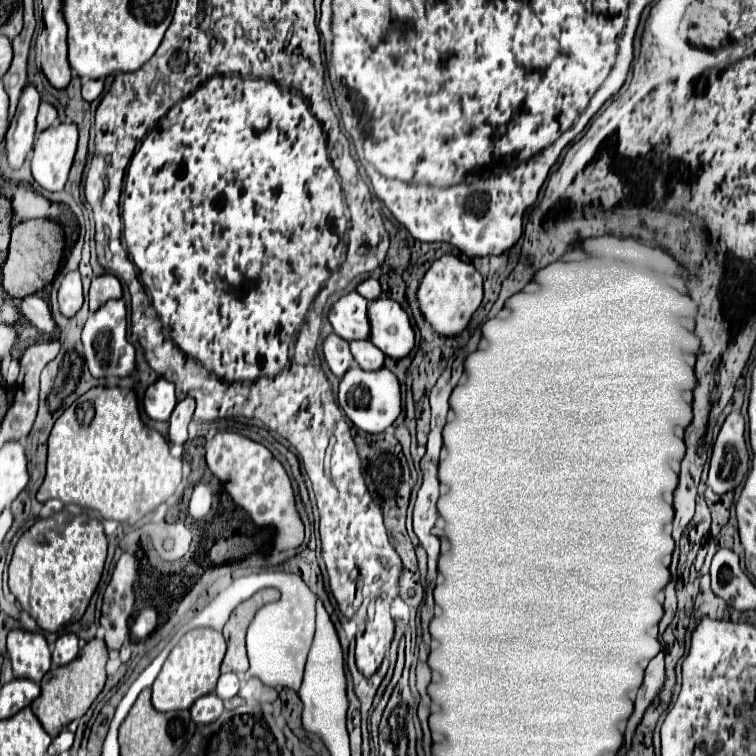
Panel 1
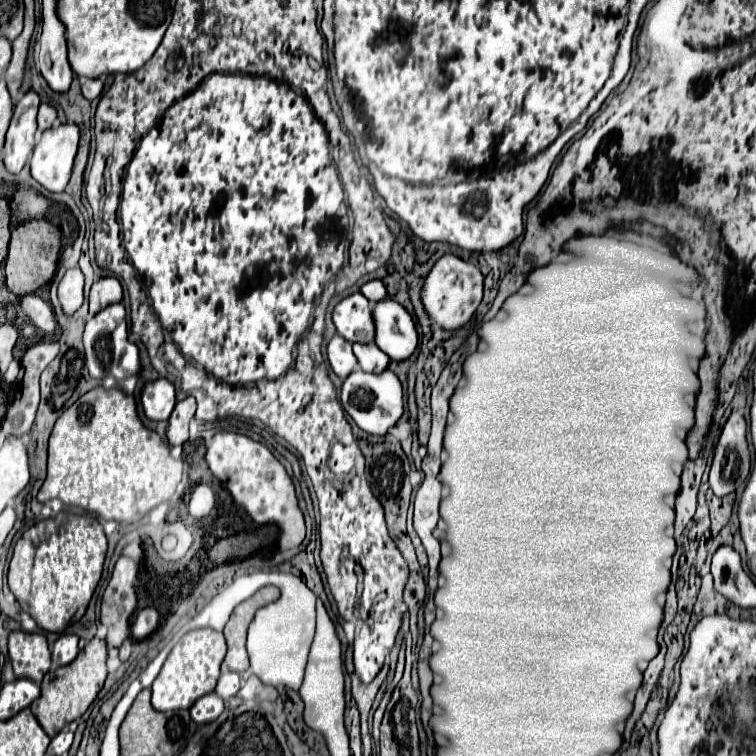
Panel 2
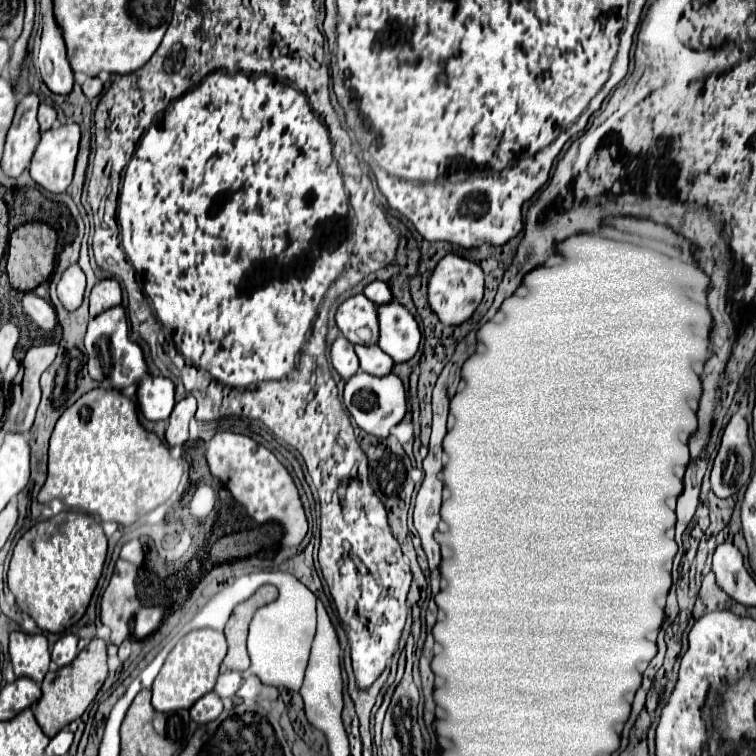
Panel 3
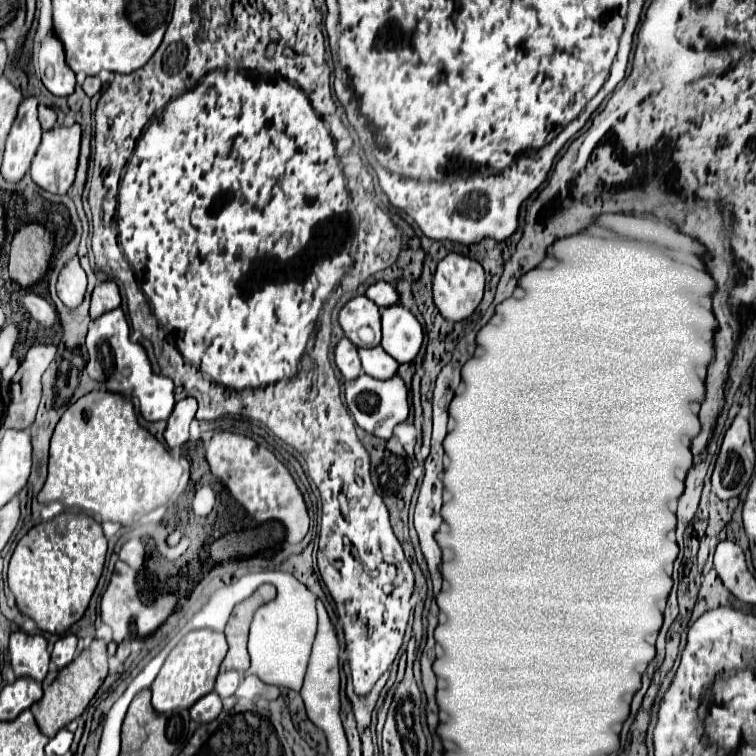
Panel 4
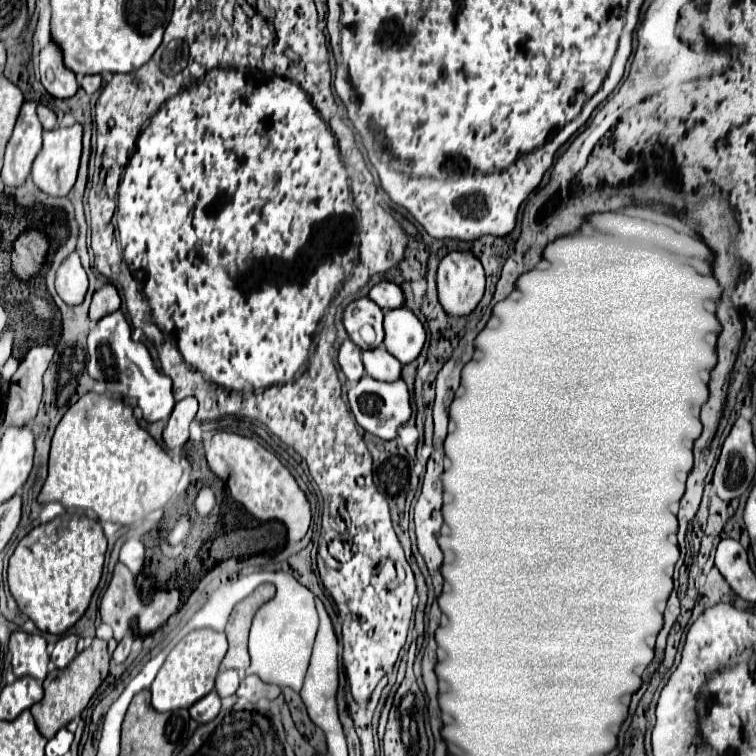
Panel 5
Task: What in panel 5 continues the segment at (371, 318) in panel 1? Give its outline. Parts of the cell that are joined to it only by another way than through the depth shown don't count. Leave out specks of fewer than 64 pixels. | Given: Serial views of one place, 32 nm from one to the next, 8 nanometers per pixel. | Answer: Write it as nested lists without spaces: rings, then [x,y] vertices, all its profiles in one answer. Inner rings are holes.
[[[408,308],[384,312],[384,348],[400,362],[410,364],[418,358],[426,342],[422,322]]]

